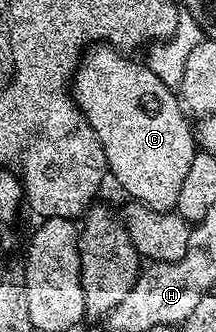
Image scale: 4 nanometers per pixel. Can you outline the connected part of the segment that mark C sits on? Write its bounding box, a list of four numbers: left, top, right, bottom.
[70,42,198,212]

